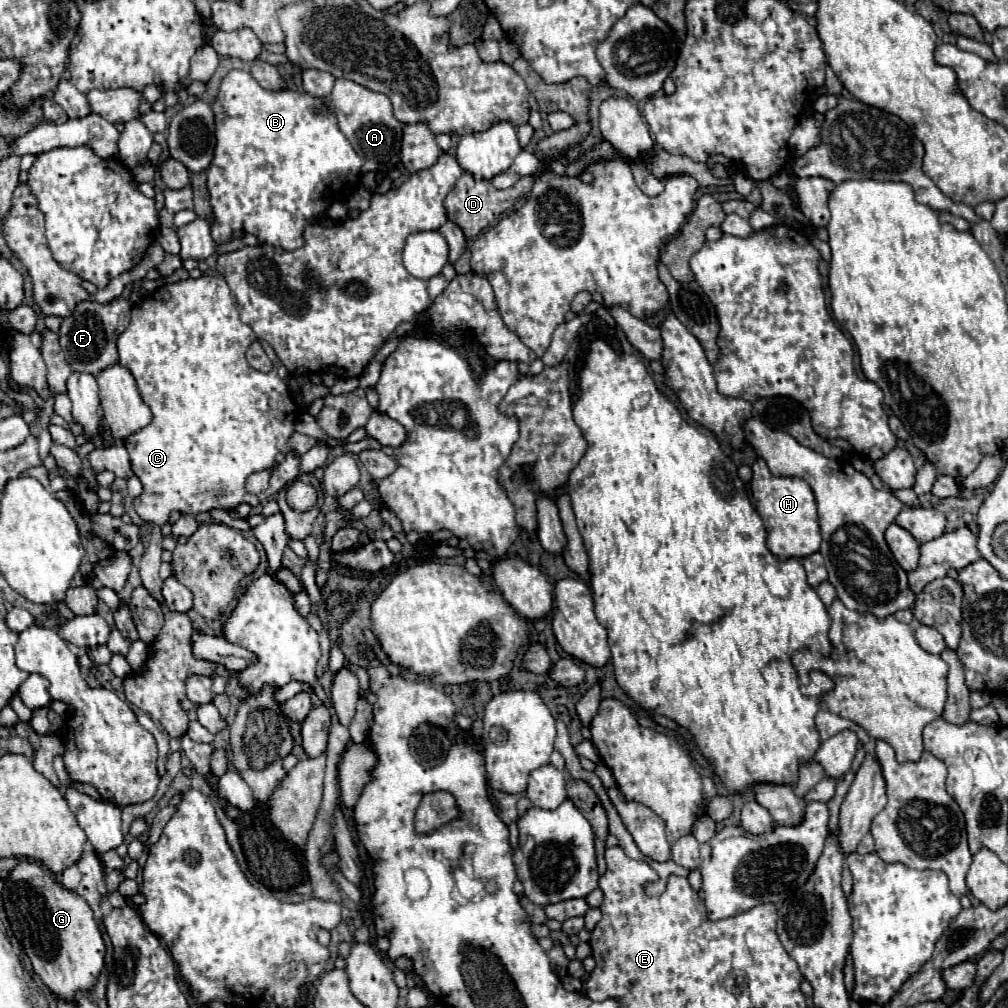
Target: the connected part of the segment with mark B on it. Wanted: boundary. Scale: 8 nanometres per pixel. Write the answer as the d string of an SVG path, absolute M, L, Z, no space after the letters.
M232 70L218 90L214 102L216 148L208 168L208 192L212 206L210 234L216 244L234 240L236 232L254 234L260 244L282 250L296 250L304 244L304 230L338 200L348 200L350 192L366 172L376 172L378 162L366 160L352 150L352 144L338 128L338 118L328 102L308 92L266 90L248 72Z

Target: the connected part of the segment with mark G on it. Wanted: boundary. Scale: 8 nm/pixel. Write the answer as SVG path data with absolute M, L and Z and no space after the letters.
M22 860L4 880L4 908L14 936L24 946L34 972L52 994L72 1000L76 990L90 990L104 966L104 940L86 900L64 888L36 860Z

